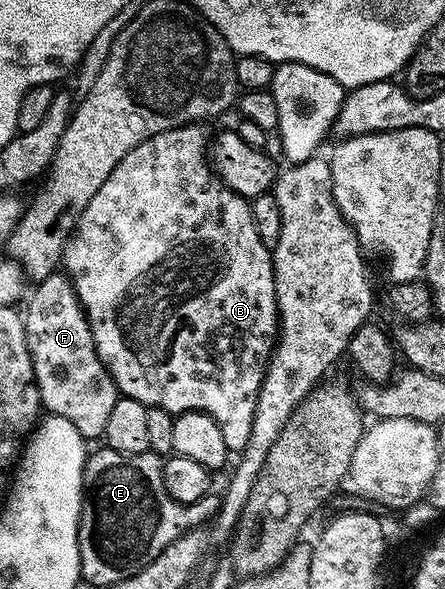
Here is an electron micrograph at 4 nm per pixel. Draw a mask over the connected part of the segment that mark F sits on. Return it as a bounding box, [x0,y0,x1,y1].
[23,271,118,439]

